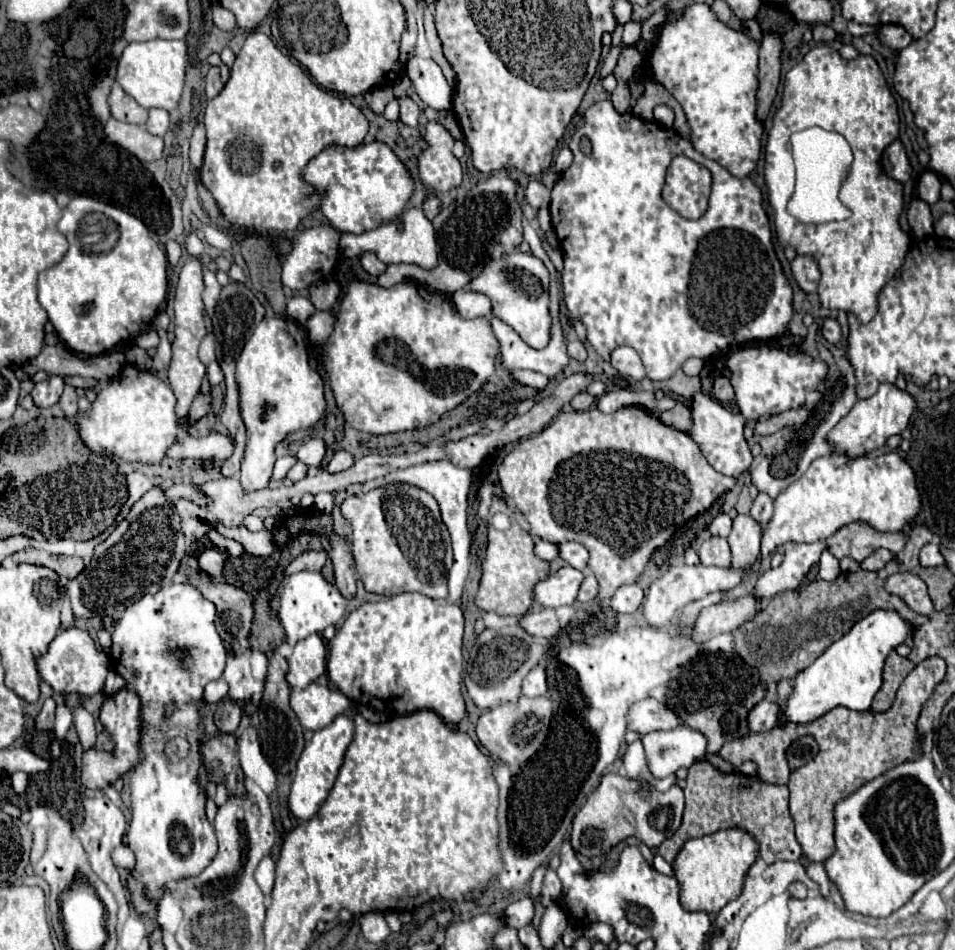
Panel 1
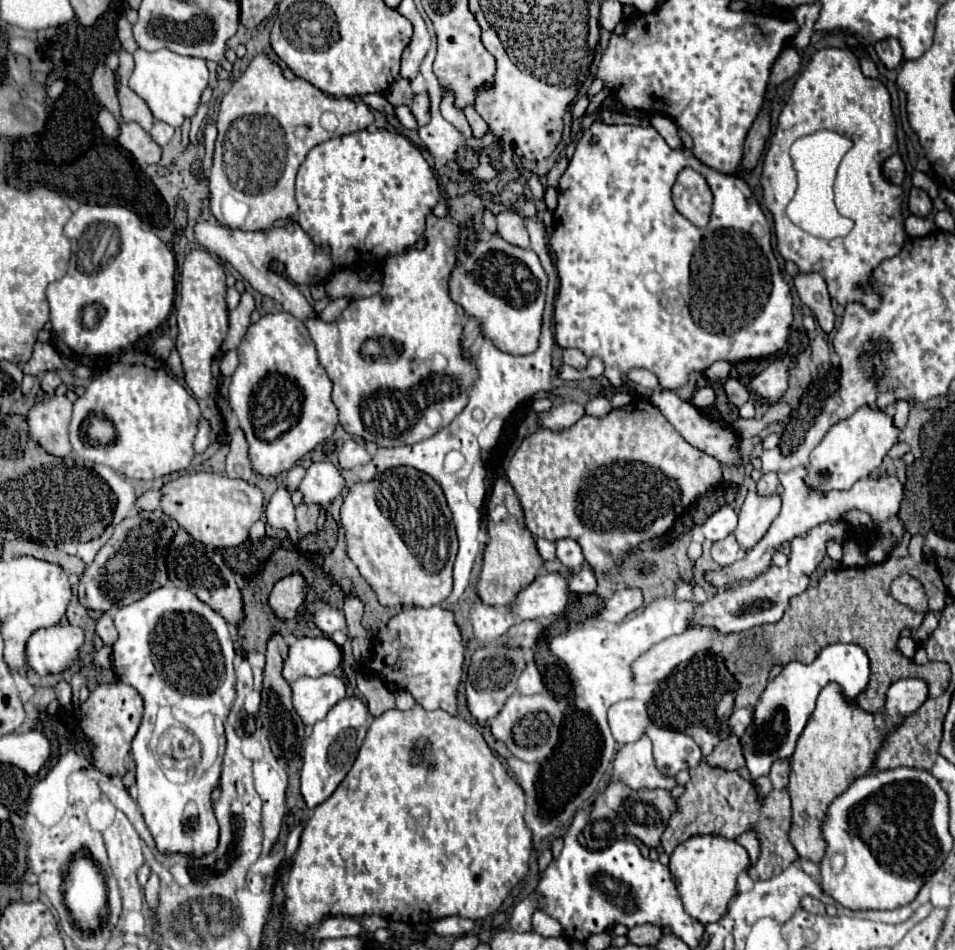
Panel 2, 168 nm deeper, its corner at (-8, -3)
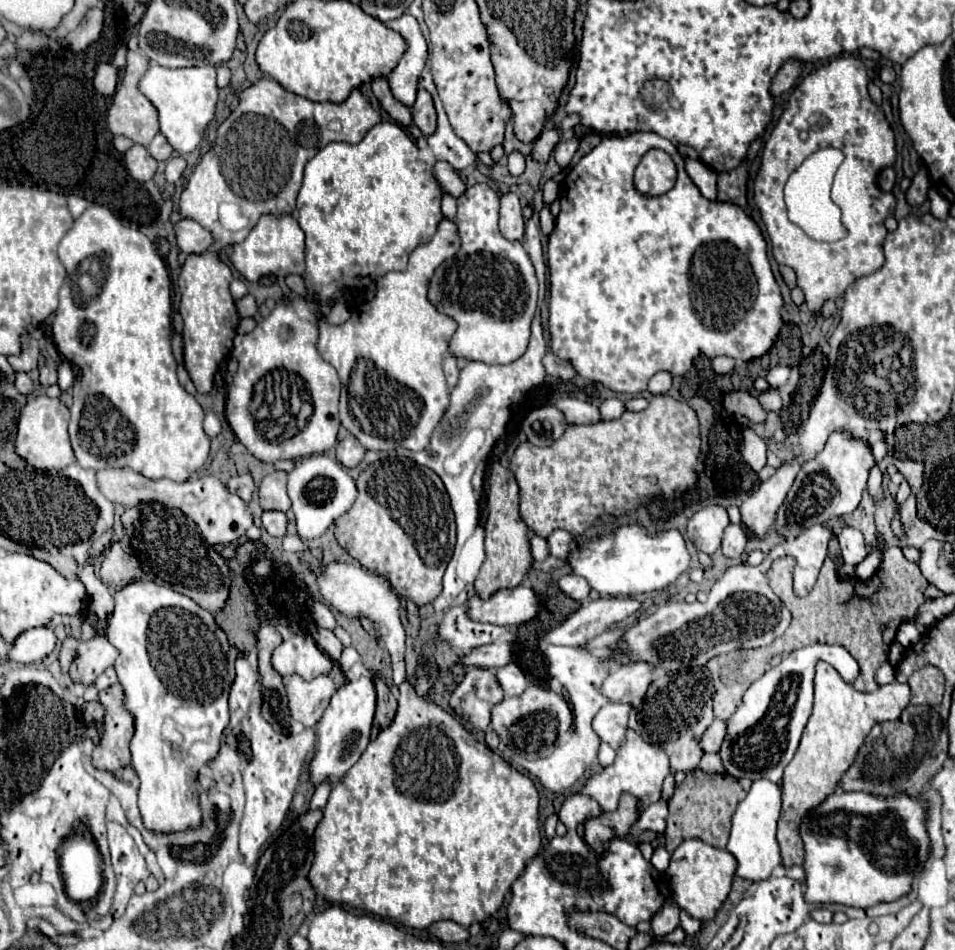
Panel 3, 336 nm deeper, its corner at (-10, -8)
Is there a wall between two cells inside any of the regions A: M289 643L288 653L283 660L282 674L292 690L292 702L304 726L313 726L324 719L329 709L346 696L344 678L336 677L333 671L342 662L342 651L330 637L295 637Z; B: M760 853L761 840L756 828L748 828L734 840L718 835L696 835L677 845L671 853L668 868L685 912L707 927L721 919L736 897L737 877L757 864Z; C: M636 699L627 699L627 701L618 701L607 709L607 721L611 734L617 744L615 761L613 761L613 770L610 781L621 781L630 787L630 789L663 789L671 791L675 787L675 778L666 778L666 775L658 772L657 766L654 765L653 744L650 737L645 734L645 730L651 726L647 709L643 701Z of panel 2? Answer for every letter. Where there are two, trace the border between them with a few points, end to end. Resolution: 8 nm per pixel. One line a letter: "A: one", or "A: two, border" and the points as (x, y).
A: two, border (332, 674), (327, 673), (313, 677), (303, 675), (289, 683)
B: two, border (734, 839), (745, 849), (750, 867)
C: two, border (644, 734), (633, 742), (618, 745)

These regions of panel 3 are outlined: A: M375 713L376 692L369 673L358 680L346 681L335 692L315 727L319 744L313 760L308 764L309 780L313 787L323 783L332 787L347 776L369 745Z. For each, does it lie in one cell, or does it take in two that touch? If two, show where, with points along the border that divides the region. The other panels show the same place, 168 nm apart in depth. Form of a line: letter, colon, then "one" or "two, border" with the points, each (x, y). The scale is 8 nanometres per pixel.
A: one

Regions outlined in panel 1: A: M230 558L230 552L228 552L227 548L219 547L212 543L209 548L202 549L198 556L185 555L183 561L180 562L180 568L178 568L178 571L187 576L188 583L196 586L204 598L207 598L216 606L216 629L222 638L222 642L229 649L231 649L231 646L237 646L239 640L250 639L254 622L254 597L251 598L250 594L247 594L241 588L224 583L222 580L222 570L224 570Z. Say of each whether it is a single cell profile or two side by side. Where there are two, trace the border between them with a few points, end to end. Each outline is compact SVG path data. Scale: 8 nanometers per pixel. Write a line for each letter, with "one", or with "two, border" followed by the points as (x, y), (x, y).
A: two, border (198, 556), (196, 558), (198, 569), (213, 581), (221, 580)

